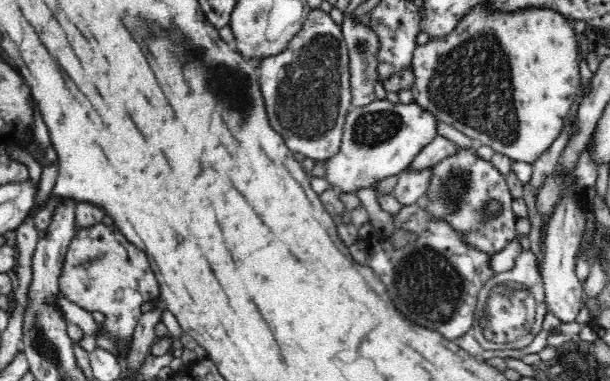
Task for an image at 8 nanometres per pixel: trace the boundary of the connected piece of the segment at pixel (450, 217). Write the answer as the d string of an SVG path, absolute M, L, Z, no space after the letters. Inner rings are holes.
M459 146L452 156L446 156L430 169L428 189L421 199L432 221L452 225L464 243L490 256L502 252L518 236L518 217L512 209L514 200L506 176L492 165L492 161L480 158L474 150ZM490 204L499 204L499 212L494 213Z

